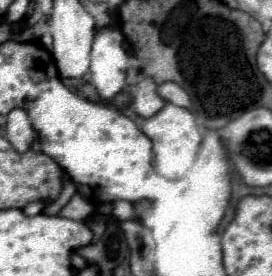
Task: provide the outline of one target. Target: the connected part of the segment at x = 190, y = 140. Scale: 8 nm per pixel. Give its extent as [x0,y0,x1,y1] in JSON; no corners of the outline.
[142,102,202,180]

